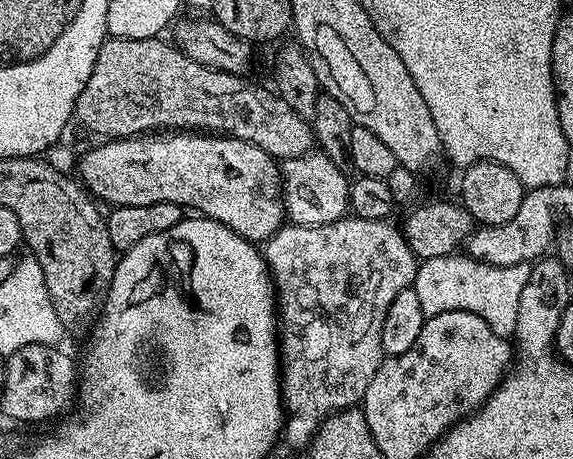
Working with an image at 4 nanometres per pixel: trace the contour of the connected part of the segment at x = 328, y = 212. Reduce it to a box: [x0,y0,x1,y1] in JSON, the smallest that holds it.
[280,149,350,227]

